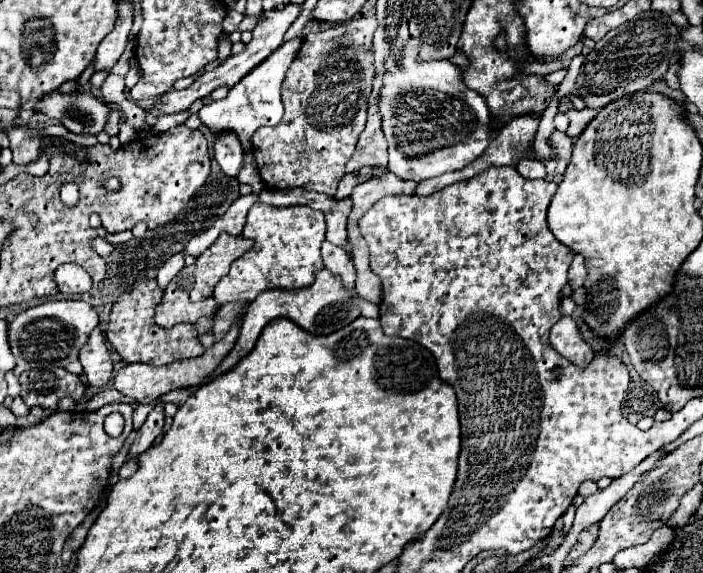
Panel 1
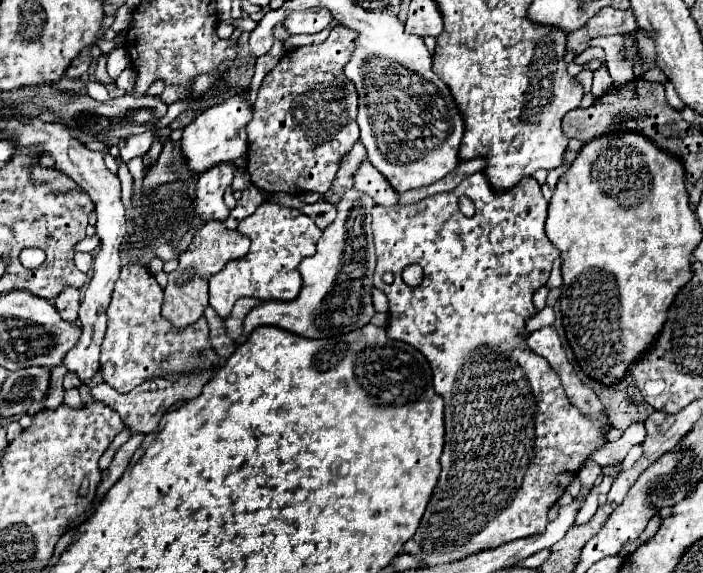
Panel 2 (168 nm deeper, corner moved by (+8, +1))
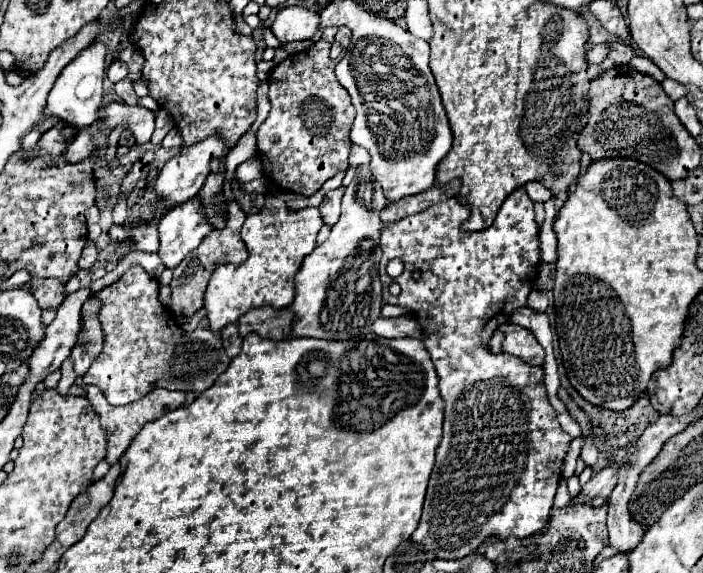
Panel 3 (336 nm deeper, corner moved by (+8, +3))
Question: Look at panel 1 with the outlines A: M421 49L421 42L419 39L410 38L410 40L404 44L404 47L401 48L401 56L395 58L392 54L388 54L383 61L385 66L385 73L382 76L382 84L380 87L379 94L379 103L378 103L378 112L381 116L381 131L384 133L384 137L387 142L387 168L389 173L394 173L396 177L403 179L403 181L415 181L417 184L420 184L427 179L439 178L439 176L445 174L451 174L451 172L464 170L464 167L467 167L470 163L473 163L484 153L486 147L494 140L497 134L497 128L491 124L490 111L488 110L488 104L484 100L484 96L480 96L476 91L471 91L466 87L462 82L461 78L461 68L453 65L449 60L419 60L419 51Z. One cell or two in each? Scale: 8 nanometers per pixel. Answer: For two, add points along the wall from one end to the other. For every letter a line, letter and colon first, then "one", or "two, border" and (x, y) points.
A: one

